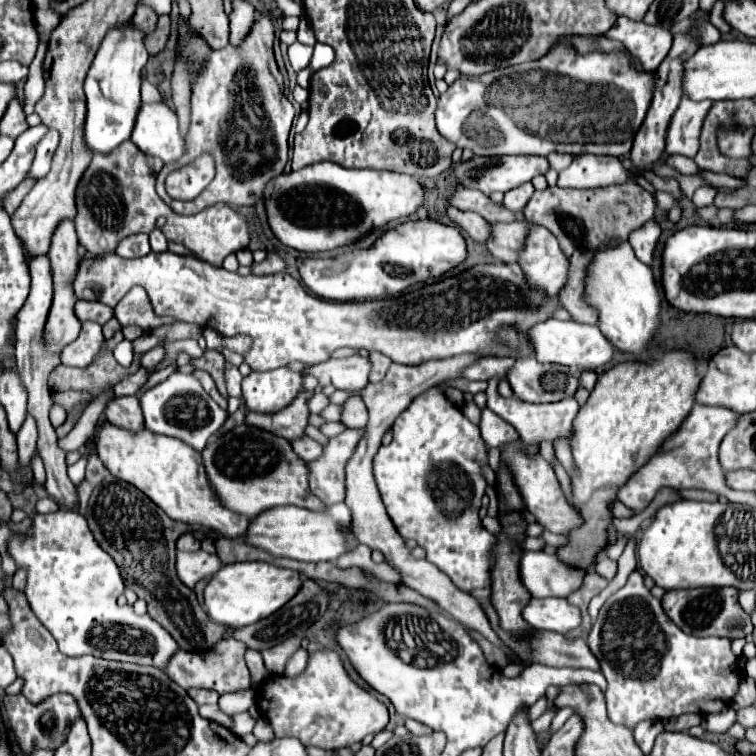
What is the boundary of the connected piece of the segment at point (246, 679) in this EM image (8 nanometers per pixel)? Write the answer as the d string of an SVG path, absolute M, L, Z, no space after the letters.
M234 637L222 639L218 643L216 651L206 651L204 657L198 653L188 653L188 651L176 651L168 665L164 667L166 675L176 681L180 687L190 689L190 687L202 687L202 689L214 689L218 693L228 693L228 691L238 691L238 689L250 689L252 679L250 671L244 663L244 651L246 645L238 643Z

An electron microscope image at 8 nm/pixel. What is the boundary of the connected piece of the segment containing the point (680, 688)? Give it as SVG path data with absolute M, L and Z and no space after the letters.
M634 571L630 577L628 577L628 583L616 591L600 609L600 615L598 619L594 621L592 625L592 631L588 635L588 647L590 651L596 655L596 659L600 661L600 671L604 673L606 681L608 681L608 687L604 691L606 695L606 703L608 703L608 717L612 723L618 723L618 725L624 725L628 729L634 729L640 721L664 721L664 719L672 719L672 717L678 717L682 713L698 713L698 715L706 715L706 713L718 713L722 711L724 707L730 705L732 697L736 695L736 689L738 689L738 681L740 681L740 657L734 657L732 651L730 651L730 639L718 639L718 637L690 637L686 635L684 631L680 631L670 619L668 615L664 613L660 601L646 589L644 585L644 577L640 571Z

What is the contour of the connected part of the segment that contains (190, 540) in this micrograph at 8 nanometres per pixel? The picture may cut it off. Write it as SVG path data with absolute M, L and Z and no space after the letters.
M186 533L186 535L182 535L182 537L176 541L176 549L178 549L178 551L194 553L194 551L200 551L200 541L194 539L192 533Z

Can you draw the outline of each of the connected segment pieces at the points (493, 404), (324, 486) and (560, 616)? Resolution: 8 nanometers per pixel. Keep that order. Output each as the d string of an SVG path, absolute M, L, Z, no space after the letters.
M490 379L488 381L488 389L486 389L486 395L488 395L488 407L500 415L504 421L508 421L510 425L514 425L514 429L520 433L522 439L526 439L526 443L540 443L540 441L550 441L554 443L556 437L564 435L566 439L570 439L570 427L572 427L572 419L574 415L578 413L578 403L574 397L566 397L562 401L556 401L556 403L548 403L548 405L534 405L534 403L526 403L518 397L500 397L498 391L496 391L496 385L498 381L496 379Z
M346 429L330 439L320 459L310 463L310 491L326 505L344 501L344 465L354 453L358 439L360 429Z
M530 599L522 611L524 621L538 631L566 633L580 625L580 609L570 605L566 599Z

